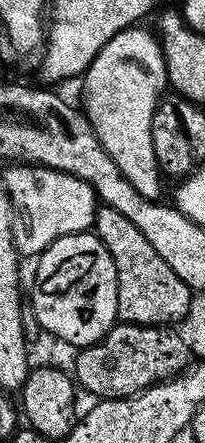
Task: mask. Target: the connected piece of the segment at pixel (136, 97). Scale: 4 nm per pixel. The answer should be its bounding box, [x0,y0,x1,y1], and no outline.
[83,25,169,199]

